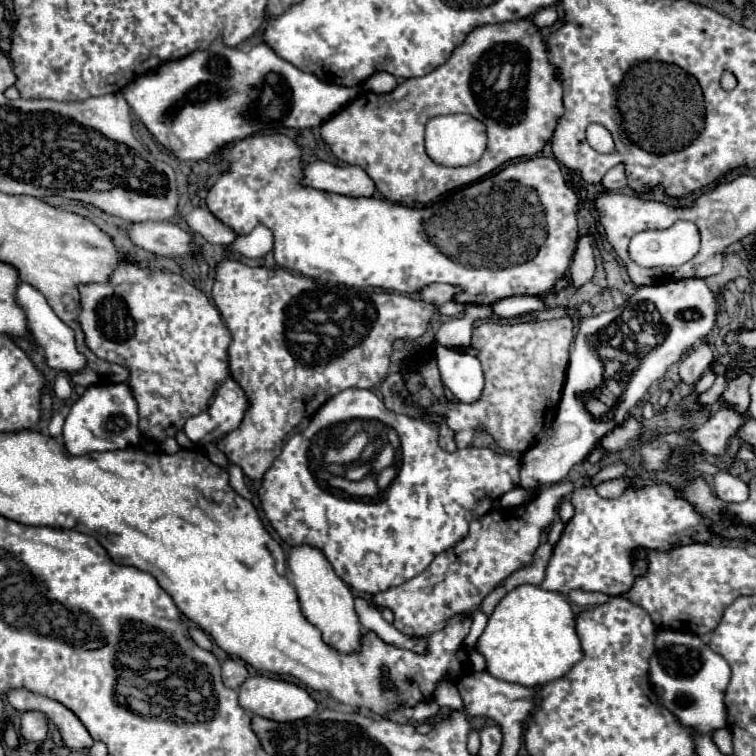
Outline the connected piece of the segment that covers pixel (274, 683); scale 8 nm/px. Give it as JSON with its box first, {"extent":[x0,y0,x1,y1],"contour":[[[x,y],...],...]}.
{"extent":[240,675,316,723],"contour":[[[254,675],[244,681],[244,685],[240,687],[240,705],[254,715],[260,715],[272,721],[282,721],[282,723],[306,719],[316,711],[316,701],[308,695],[304,687],[290,681],[282,681],[282,679],[262,677],[262,675]]]}

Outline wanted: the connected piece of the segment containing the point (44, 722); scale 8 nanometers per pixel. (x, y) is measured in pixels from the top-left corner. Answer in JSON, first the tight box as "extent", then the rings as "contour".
{"extent":[20,711,48,743],"contour":[[[28,711],[22,715],[22,727],[20,727],[20,735],[24,737],[26,743],[34,741],[40,743],[46,739],[48,733],[48,719],[38,713],[38,711]]]}

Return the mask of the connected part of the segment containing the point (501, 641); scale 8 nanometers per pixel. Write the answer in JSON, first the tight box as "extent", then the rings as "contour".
{"extent":[476,585,582,687],"contour":[[[518,585],[510,593],[506,593],[500,603],[494,607],[492,615],[488,615],[488,625],[484,633],[478,637],[476,651],[484,655],[486,659],[486,671],[502,681],[508,683],[518,683],[526,687],[536,687],[550,683],[558,677],[562,677],[574,663],[582,659],[582,647],[580,639],[574,629],[574,613],[570,609],[570,603],[566,597],[558,591],[548,591],[538,585]]]}

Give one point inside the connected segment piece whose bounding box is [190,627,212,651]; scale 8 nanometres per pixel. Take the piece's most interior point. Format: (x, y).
(200, 638)

